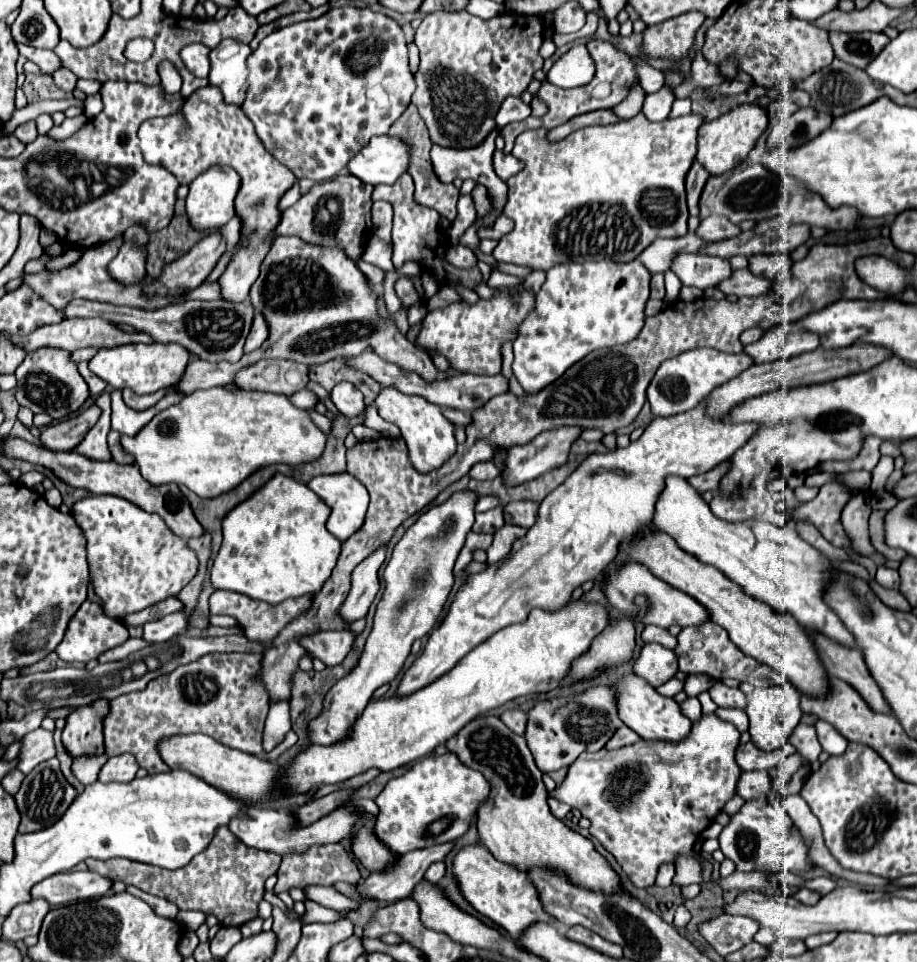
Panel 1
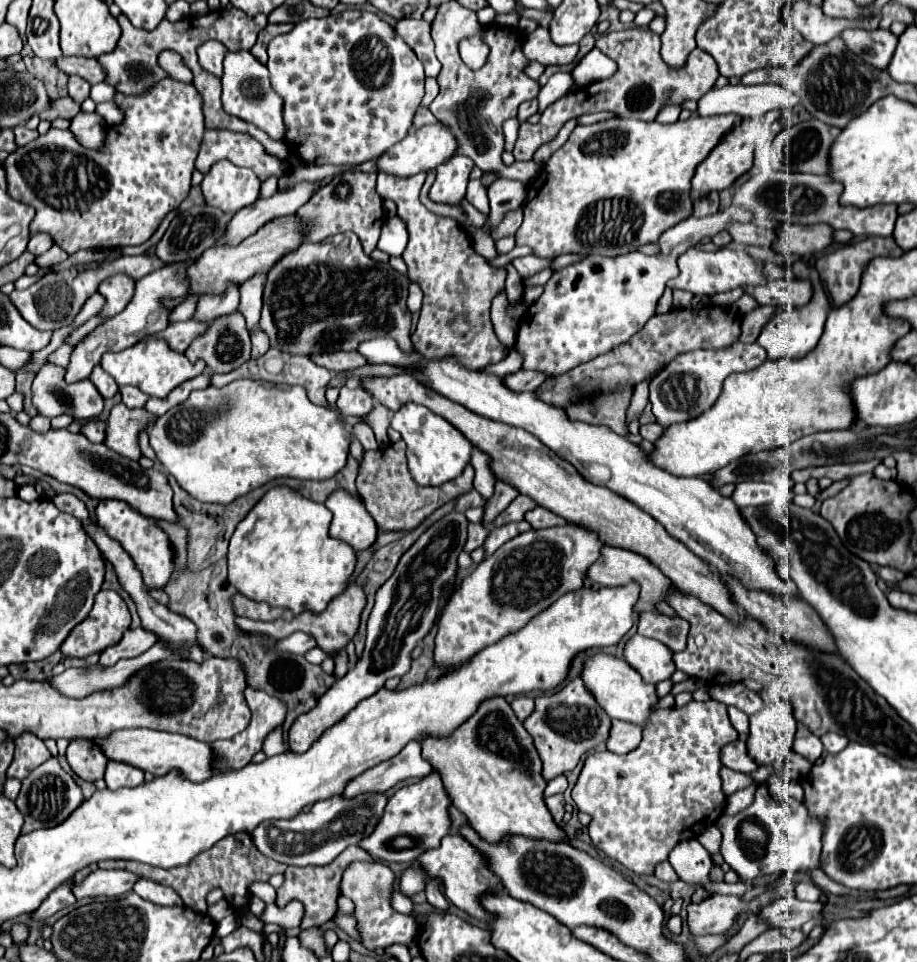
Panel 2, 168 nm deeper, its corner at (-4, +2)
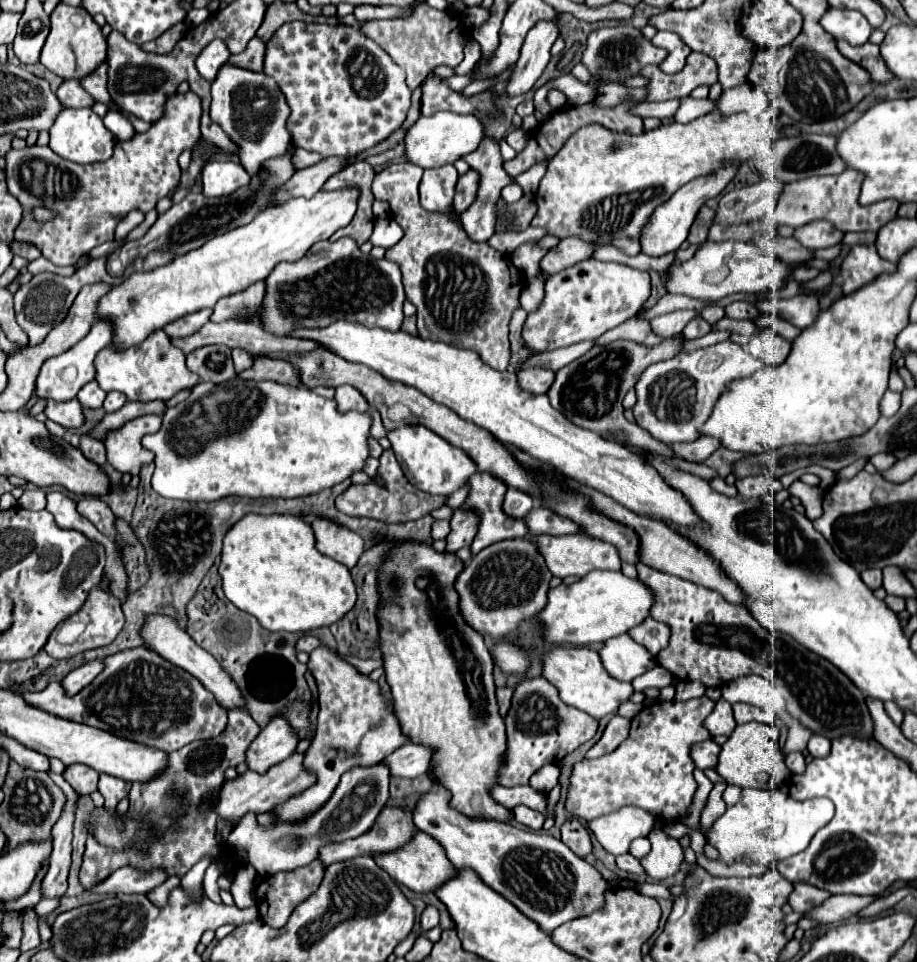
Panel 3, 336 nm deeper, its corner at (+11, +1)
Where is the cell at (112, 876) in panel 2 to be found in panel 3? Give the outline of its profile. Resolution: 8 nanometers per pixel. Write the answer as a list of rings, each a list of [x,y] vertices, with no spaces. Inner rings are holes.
[[[122,867],[114,871],[106,881],[96,885],[92,893],[150,893],[168,879],[166,869],[140,871],[136,867]]]

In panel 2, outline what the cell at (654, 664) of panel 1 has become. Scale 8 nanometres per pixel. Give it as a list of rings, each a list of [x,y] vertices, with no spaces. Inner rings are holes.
[[[635,634],[625,644],[625,660],[633,668],[637,668],[637,672],[649,684],[657,684],[661,680],[667,680],[675,672],[673,650],[653,638],[645,638],[639,634]]]

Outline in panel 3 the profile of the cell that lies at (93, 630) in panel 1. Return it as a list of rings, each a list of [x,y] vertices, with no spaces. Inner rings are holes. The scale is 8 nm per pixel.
[[[98,587],[92,589],[92,593],[88,595],[84,607],[82,607],[76,615],[72,615],[72,619],[74,619],[74,621],[84,621],[84,623],[88,625],[86,631],[80,635],[80,639],[78,639],[76,643],[72,643],[72,645],[60,645],[60,643],[56,641],[58,629],[54,629],[52,635],[50,635],[50,639],[48,639],[48,643],[44,645],[44,651],[46,651],[50,657],[54,657],[54,659],[68,659],[68,657],[74,657],[74,655],[84,653],[84,651],[88,651],[88,649],[106,647],[106,645],[110,645],[110,643],[118,637],[118,633],[122,631],[124,621],[126,621],[126,619],[124,619],[124,613],[122,613],[122,603],[118,601],[118,597],[112,597],[112,593],[106,593],[106,591],[98,589]]]

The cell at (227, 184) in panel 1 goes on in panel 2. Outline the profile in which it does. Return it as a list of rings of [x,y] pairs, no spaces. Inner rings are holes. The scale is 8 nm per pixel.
[[[219,160],[205,174],[201,192],[209,206],[233,214],[257,200],[259,178],[247,168],[235,166],[229,160]]]

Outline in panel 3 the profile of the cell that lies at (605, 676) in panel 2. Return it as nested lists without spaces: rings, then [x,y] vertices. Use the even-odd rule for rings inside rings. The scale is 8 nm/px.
[[[554,647],[542,655],[542,677],[548,679],[560,693],[566,705],[572,705],[592,717],[602,719],[608,713],[618,711],[618,705],[632,695],[632,685],[618,681],[606,673],[600,655],[588,647]]]

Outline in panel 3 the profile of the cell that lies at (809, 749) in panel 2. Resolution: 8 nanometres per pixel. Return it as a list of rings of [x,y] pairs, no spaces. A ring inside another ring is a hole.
[[[794,751],[794,753],[788,753],[786,755],[786,759],[784,759],[784,763],[786,763],[786,767],[790,769],[790,773],[802,773],[804,771],[804,767],[806,767],[806,763],[804,763],[804,755],[800,753],[800,751]]]

